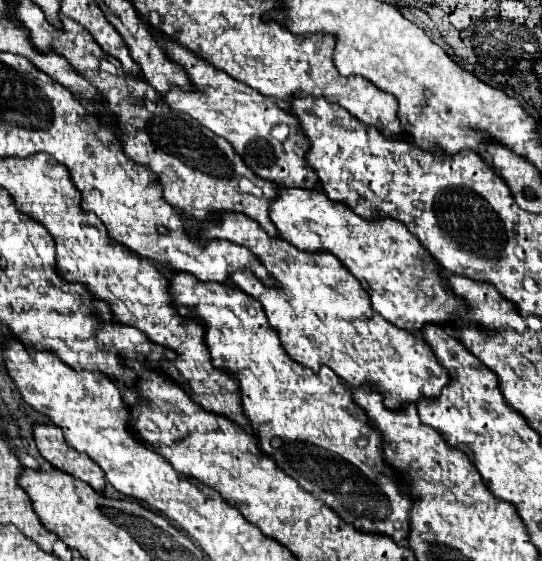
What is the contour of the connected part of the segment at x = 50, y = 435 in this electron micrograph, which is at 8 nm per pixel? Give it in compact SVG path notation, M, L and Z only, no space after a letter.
M34 424L32 428L34 428L36 446L50 464L54 464L58 470L62 470L66 474L72 474L74 478L84 480L98 492L104 490L106 480L104 480L102 468L94 460L90 460L90 456L80 454L78 450L68 446L62 430L58 426Z

